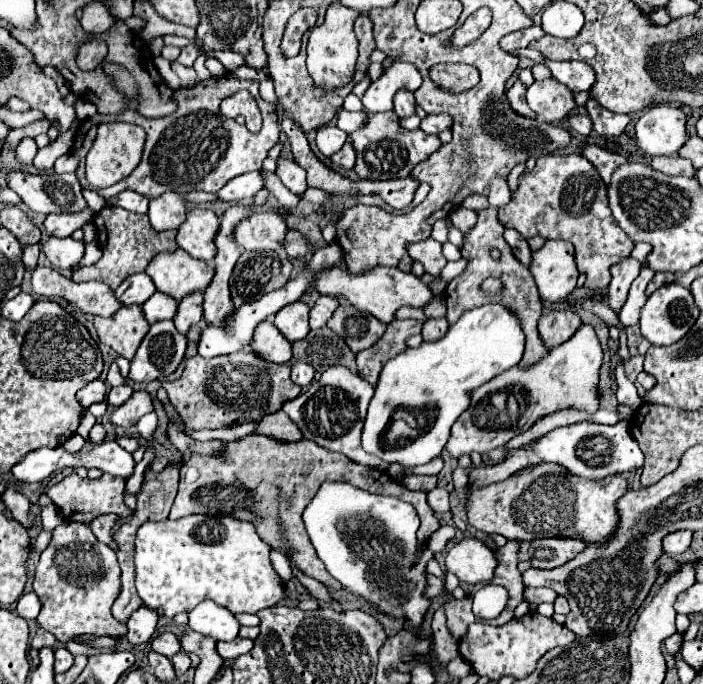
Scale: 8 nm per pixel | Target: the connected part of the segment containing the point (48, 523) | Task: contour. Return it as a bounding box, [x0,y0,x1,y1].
[41,504,64,531]

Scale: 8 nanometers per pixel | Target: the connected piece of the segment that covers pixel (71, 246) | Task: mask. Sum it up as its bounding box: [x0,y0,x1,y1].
[40,236,84,274]

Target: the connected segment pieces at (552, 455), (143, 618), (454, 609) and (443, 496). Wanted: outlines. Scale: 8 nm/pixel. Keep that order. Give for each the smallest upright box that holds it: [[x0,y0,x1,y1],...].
[[470,422,644,488],[126,608,158,646],[444,600,478,640],[428,488,450,514]]

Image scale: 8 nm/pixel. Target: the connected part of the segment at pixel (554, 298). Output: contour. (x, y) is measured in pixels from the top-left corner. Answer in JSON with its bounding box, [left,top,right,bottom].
[530,240,578,303]

